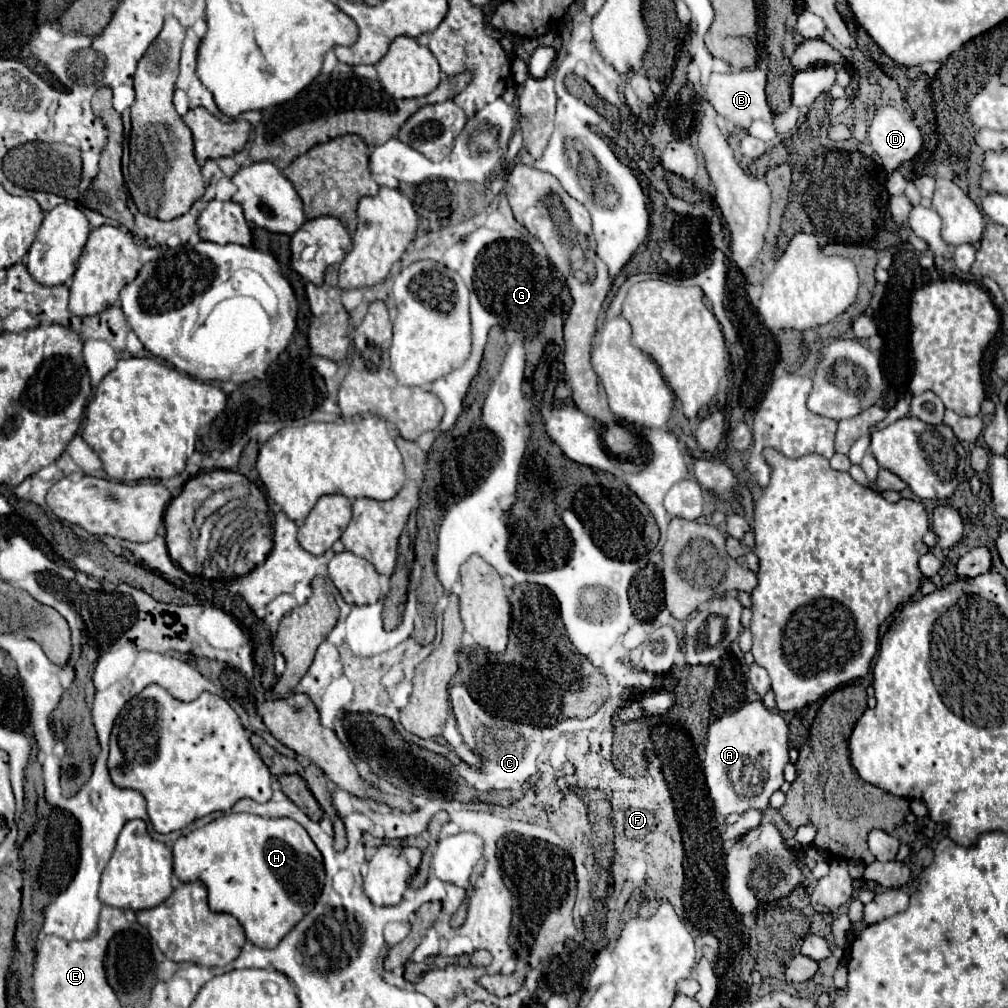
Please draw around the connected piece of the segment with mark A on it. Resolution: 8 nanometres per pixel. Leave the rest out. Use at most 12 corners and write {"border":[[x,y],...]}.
{"border":[[763,702],[713,720],[705,780],[721,816],[765,812],[789,728]]}

